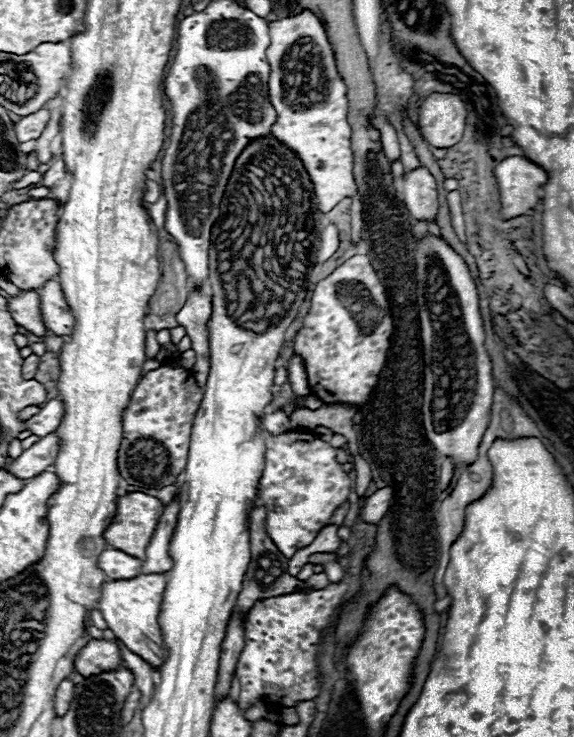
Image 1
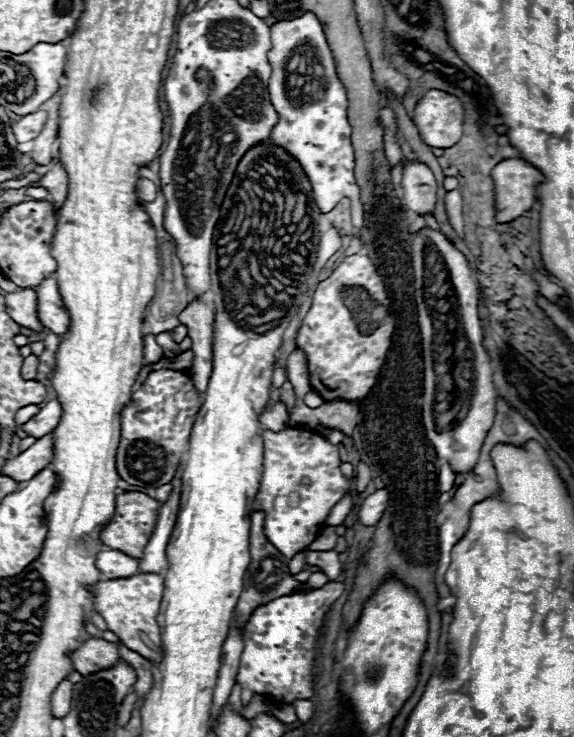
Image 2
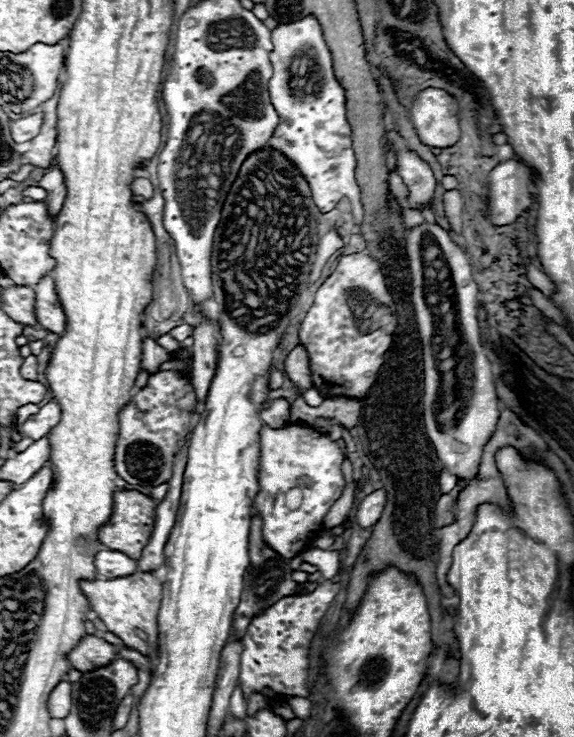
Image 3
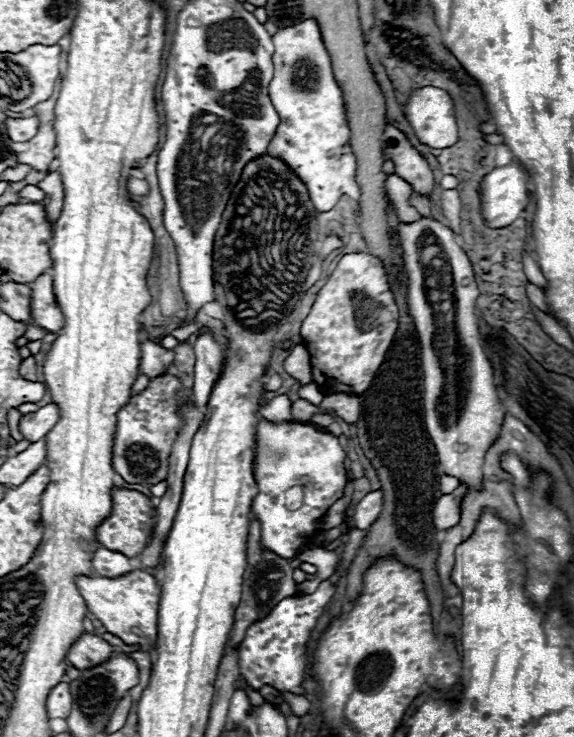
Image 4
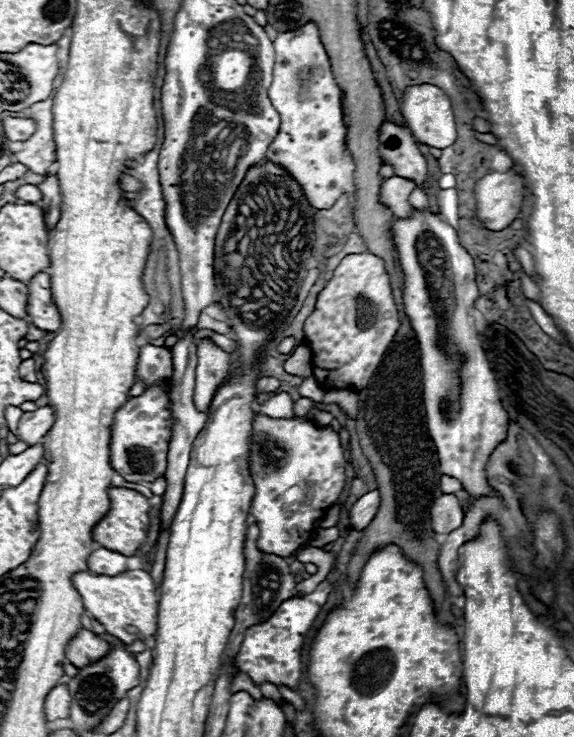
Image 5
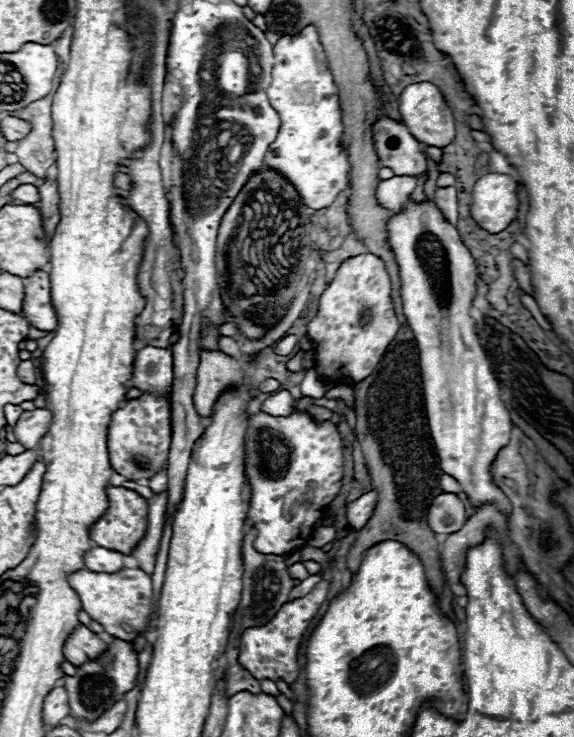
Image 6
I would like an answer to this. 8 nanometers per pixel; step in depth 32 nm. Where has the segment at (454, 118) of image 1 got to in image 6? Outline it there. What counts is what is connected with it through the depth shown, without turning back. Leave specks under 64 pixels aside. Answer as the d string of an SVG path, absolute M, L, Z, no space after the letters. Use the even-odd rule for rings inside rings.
M418 82L418 84L410 84L404 88L404 92L398 96L398 104L400 104L400 116L402 122L406 124L406 128L410 130L410 134L428 146L436 146L436 148L444 148L448 146L454 136L454 118L450 108L446 106L446 100L442 96L442 92L430 84L430 82Z

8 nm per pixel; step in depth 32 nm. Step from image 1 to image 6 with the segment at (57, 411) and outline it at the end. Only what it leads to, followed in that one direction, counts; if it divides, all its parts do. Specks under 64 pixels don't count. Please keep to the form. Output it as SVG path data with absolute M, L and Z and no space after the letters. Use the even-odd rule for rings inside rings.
M36 408L32 412L22 412L22 416L16 422L16 426L14 426L12 432L14 432L16 440L26 450L32 450L32 448L38 446L40 438L48 432L50 420L52 420L52 414L46 408Z

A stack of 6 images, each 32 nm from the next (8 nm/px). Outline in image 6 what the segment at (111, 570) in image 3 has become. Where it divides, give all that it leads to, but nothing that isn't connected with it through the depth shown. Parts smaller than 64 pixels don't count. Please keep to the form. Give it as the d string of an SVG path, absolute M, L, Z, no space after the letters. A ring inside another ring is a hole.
M98 546L84 554L84 564L94 572L118 572L124 564L124 554Z

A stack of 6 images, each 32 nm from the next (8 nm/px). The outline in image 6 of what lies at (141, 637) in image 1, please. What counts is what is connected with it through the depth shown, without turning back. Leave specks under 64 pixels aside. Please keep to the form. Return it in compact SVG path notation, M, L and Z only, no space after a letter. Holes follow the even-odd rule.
M84 568L68 574L68 584L78 594L82 610L88 612L92 620L102 624L110 636L122 636L122 640L132 640L148 628L148 618L152 614L152 580L140 568L122 568L114 574L92 572Z

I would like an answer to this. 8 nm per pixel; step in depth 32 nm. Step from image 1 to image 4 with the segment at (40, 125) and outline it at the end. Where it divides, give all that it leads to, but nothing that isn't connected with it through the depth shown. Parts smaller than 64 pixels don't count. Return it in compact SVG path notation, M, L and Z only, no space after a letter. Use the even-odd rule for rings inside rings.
M6 118L6 132L14 142L26 142L38 132L38 118Z

